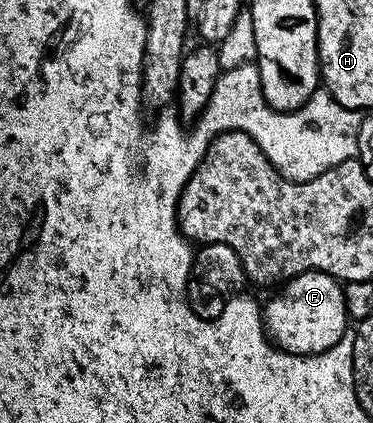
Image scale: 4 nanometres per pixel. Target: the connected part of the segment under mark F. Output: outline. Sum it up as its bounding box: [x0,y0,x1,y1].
[262,269,350,355]

